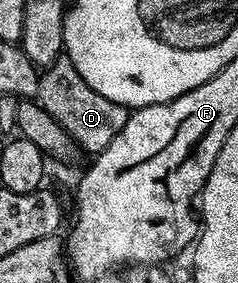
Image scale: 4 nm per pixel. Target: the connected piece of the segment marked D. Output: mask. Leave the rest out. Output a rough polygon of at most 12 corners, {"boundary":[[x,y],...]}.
{"boundary":[[62,55],[39,74],[35,100],[89,155],[129,110],[98,95]]}

